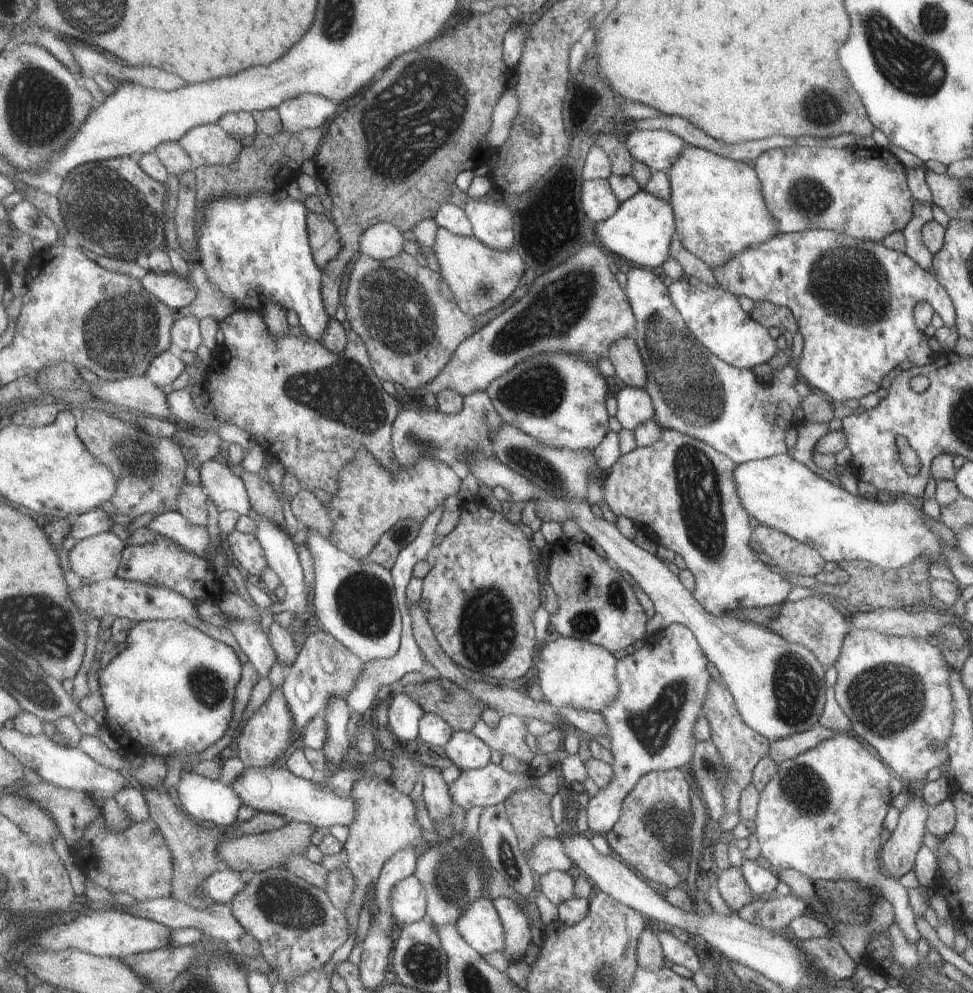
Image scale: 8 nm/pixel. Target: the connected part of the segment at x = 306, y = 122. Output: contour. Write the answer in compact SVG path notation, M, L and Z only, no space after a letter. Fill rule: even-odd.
M305 94L301 98L287 100L279 106L283 126L289 132L305 130L305 128L323 128L325 122L337 114L339 104L327 96Z

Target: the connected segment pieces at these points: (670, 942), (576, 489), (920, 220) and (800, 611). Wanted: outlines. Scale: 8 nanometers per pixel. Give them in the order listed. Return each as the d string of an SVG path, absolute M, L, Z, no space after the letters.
M659 928L659 930L653 930L659 938L661 938L661 944L663 944L663 950L665 950L665 956L669 960L669 964L679 964L679 966L685 966L687 970L691 970L693 974L703 970L703 964L699 960L699 954L695 952L695 946L683 942L677 934L673 934L669 928Z
M505 424L505 428L499 434L493 434L493 444L497 450L497 458L505 462L509 468L517 470L519 474L527 476L531 482L541 486L547 494L561 498L561 500L587 500L589 492L589 478L595 476L599 482L599 488L603 490L603 484L607 482L607 472L601 470L599 458L593 450L573 450L573 448L553 448L541 444L541 440L529 436L525 430Z
M913 202L913 218L911 222L901 230L905 236L905 254L919 264L923 270L931 272L931 264L933 264L933 254L925 248L919 230L923 228L923 224L931 222L931 204L921 204L921 202Z
M805 598L799 602L785 602L783 606L777 608L779 616L775 622L771 622L767 628L775 630L777 634L781 634L787 642L795 642L801 646L807 646L817 658L819 662L827 668L833 666L841 654L841 640L845 640L845 632L847 632L847 622L845 618L825 600L819 598Z

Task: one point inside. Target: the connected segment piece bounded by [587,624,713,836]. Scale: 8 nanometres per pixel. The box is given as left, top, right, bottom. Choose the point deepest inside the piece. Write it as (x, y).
(664, 686)

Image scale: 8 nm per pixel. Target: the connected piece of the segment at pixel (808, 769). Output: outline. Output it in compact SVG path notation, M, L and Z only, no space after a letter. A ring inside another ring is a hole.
M835 734L835 736L831 736L831 738L823 740L823 742L819 742L819 746L815 746L815 748L811 748L811 750L799 754L797 758L787 760L787 762L783 762L783 764L777 766L775 776L773 776L773 778L765 784L765 788L759 792L759 806L757 806L757 814L755 814L755 818L753 818L753 828L755 828L755 836L757 836L757 844L759 844L761 862L767 864L775 874L781 872L781 870L797 870L797 872L809 876L813 882L817 882L817 880L851 880L851 882L859 882L863 888L871 890L873 894L881 896L881 898L885 898L885 900L889 900L889 902L893 904L893 918L895 918L893 924L899 926L899 930L903 932L903 936L907 936L907 940L909 940L911 944L917 944L917 940L919 940L921 936L919 936L919 932L917 932L915 912L913 912L911 906L909 906L907 888L903 888L895 878L885 878L885 876L879 872L879 868L877 868L877 856L879 856L877 852L881 852L881 846L879 846L881 822L883 822L885 812L889 810L889 788L887 788L889 778L891 778L891 776L889 776L887 768L885 768L871 752L867 752L867 750L863 748L861 740L855 740L855 738L849 736L849 734Z

